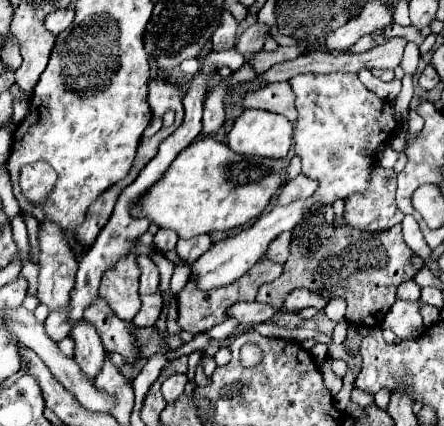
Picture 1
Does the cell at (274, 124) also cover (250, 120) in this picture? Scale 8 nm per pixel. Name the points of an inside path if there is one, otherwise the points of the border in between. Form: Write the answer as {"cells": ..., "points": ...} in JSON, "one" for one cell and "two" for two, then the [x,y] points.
{"cells":"one","points":[[261,118]]}

